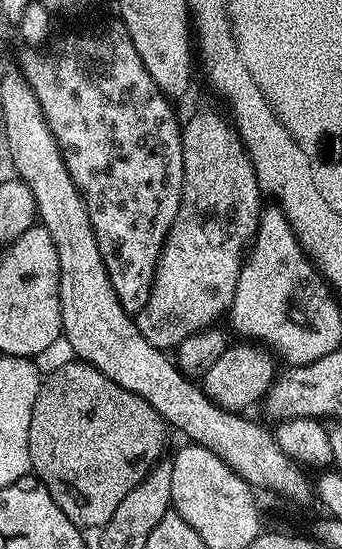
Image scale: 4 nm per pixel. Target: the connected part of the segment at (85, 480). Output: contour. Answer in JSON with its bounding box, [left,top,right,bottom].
[29,361,167,531]

